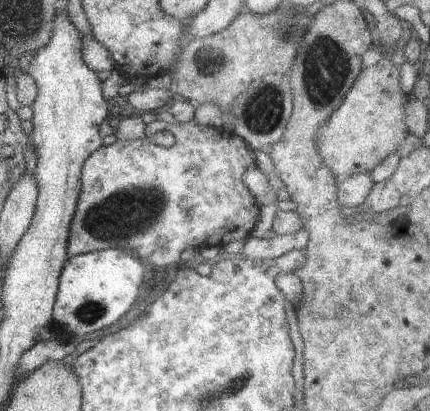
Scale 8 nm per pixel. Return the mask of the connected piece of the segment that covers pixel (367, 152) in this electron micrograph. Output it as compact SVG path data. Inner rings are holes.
M390 54L361 70L346 100L340 103L340 110L335 110L321 126L316 139L318 152L336 181L370 173L386 156L398 150L409 132L403 109L407 98L398 79L400 66L392 63Z

